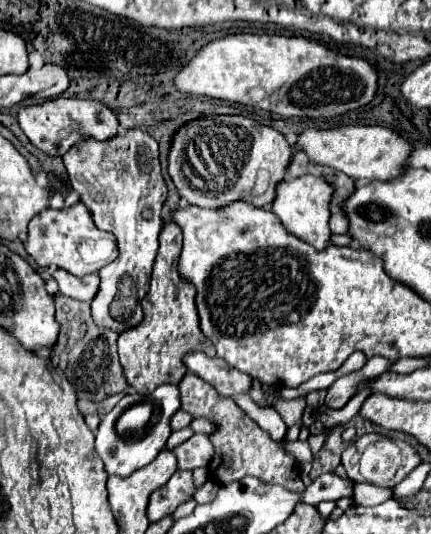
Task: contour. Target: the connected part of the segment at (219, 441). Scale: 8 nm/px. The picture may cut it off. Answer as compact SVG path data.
M186 374L178 388L182 410L186 410L192 418L208 418L214 424L214 432L210 434L210 442L214 444L214 456L208 464L208 474L216 484L226 486L244 476L254 476L268 484L286 486L292 492L304 490L296 460L282 452L278 448L278 442L274 442L268 432L264 432L244 410L240 410L232 398L220 396L208 382L200 380L194 374Z

